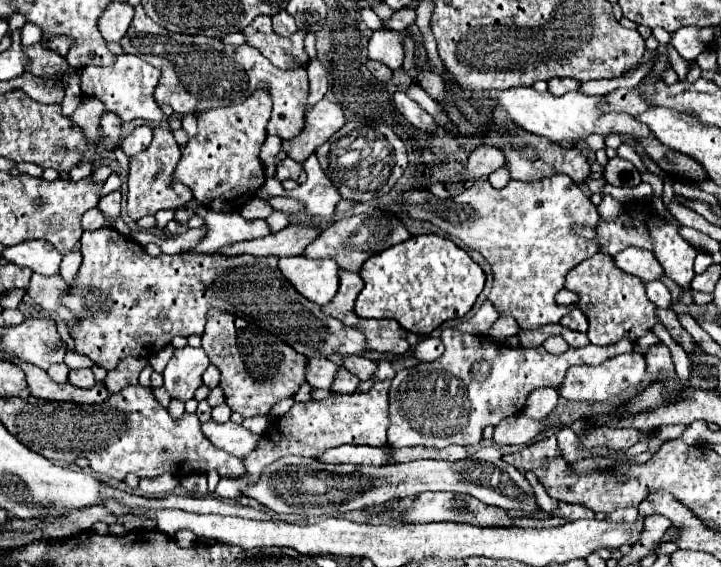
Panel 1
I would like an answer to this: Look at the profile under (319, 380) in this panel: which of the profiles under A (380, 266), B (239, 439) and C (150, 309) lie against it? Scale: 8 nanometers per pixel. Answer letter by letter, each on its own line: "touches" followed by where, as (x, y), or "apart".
A: apart
B: apart
C: touches (318, 356)

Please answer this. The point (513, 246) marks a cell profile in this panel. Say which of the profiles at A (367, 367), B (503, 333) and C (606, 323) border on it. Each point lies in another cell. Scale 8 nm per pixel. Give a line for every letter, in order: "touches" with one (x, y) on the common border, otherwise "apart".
A: apart
B: touches (513, 318)
C: touches (577, 265)

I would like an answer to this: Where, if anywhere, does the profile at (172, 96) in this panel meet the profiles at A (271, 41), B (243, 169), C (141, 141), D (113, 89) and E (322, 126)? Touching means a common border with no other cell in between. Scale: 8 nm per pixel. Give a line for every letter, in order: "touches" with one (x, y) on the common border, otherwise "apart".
A: touches (270, 60)
B: touches (243, 101)
C: apart
D: touches (154, 67)
E: touches (301, 129)

